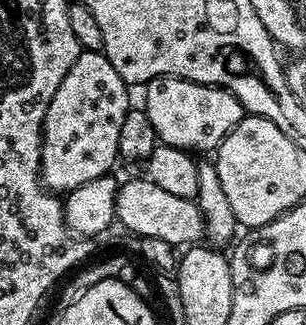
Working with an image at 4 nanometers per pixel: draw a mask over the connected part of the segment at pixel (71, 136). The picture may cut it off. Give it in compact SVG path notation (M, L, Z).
M82 51L81 56L67 69L67 77L59 81L59 89L55 89L55 97L51 97L51 105L47 105L47 113L41 130L41 181L53 193L68 193L87 181L95 181L95 177L103 177L114 169L113 162L119 159L117 146L122 146L119 129L123 126L123 117L129 112L127 101L127 84L119 73L115 73L115 65L107 61L104 53L99 51Z

